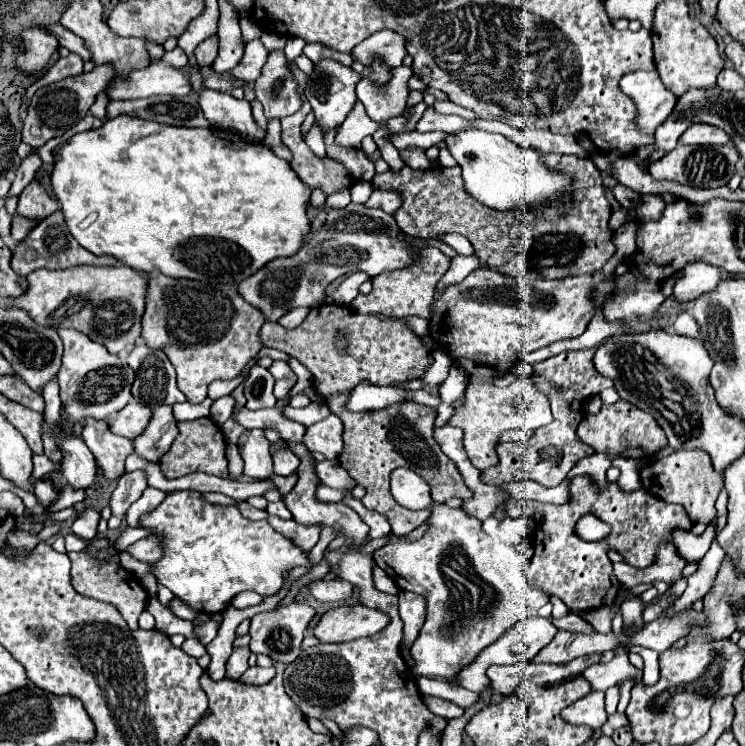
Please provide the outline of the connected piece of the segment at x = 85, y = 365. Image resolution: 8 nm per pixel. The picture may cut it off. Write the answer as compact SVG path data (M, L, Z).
M74 329L58 331L64 343L62 367L58 371L60 399L62 399L62 417L68 423L78 423L88 417L108 419L120 411L132 399L130 387L134 381L134 371L120 363L116 355L110 355L100 343L90 341L84 333Z

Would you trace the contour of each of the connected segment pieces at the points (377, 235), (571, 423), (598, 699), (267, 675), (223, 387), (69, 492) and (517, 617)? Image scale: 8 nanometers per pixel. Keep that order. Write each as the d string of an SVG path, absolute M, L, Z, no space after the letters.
M356 203L344 209L330 209L324 205L322 211L326 213L322 229L312 235L296 255L274 259L238 285L240 295L248 299L250 305L258 307L268 321L278 321L292 307L310 307L316 301L324 301L324 289L342 275L364 271L376 277L382 271L406 267L414 259L416 247L402 239L402 231L392 215Z
M582 349L582 351L570 351L570 353L560 353L554 355L538 365L534 369L546 369L546 379L548 379L548 397L554 413L554 421L538 429L528 441L524 443L498 443L496 453L498 453L498 463L494 467L488 467L488 471L482 471L480 479L488 485L498 485L498 483L510 483L510 481L520 481L520 479L532 479L544 487L556 487L564 481L568 471L584 457L592 455L592 447L584 445L576 437L576 427L586 415L586 401L600 391L612 387L614 383L606 377L602 377L592 363L594 349Z
M592 691L583 699L575 702L575 710L565 710L563 719L573 725L588 725L592 729L602 729L608 719L604 709L604 693Z
M250 667L242 677L240 681L242 683L248 683L248 685L262 685L262 683L268 683L272 677L274 677L274 667L268 667L268 669L262 669L262 667Z
M242 375L234 377L234 379L218 379L218 381L212 381L210 387L208 387L208 397L210 397L210 399L224 397L224 395L228 395L234 387L238 387L240 383L244 383L244 377L242 377Z
M64 485L64 489L60 491L60 497L56 499L56 503L52 503L46 511L58 511L58 509L66 509L66 507L72 507L74 503L82 501L84 499L84 491L76 491L72 489L70 485Z
M396 469L392 473L392 495L396 501L402 501L408 509L426 509L432 507L430 515L430 529L428 533L414 543L400 541L396 535L392 537L392 543L386 547L374 551L374 561L378 567L382 567L398 585L398 589L412 591L416 595L422 595L426 599L426 621L418 633L418 639L414 641L410 655L414 659L412 673L416 677L442 677L446 681L452 681L460 675L462 669L466 669L482 649L492 645L496 639L500 639L514 623L526 619L532 615L532 609L528 605L528 581L524 575L516 573L492 573L490 563L490 537L482 531L482 523L474 517L468 517L462 509L450 509L446 505L436 505L430 499L430 487L408 469Z

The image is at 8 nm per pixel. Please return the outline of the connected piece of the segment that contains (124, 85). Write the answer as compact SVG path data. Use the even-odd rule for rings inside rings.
M176 47L170 53L164 53L164 57L160 59L160 63L152 63L148 67L144 67L144 71L132 71L132 75L128 75L128 79L116 79L116 83L108 83L106 91L110 99L146 99L152 95L174 95L174 97L182 97L188 95L192 91L190 87L190 79L186 75L182 75L182 67L188 63L188 55Z

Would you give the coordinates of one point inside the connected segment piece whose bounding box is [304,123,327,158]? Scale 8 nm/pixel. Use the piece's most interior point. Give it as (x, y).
(314, 139)

